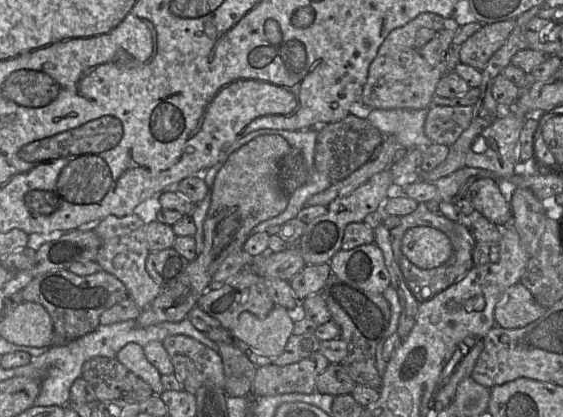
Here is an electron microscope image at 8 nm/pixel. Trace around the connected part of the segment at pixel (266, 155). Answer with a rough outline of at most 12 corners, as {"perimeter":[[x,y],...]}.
{"perimeter":[[255,137],[209,189],[203,249],[136,318],[180,322],[251,230],[289,195],[279,162],[291,145]]}

